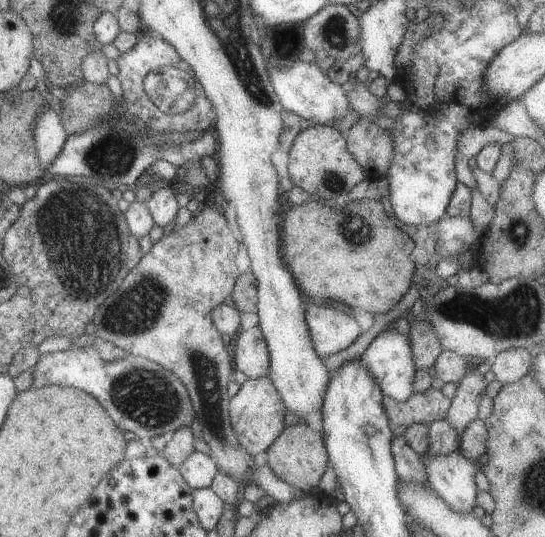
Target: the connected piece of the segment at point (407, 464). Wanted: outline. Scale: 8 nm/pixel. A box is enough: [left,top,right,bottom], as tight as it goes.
[390,434,427,484]

